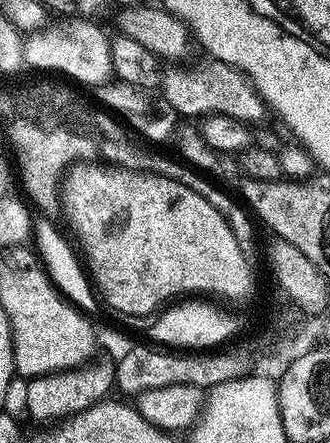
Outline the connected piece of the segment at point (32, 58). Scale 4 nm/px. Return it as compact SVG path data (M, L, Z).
M87 19L72 20L67 33L50 37L50 32L32 33L25 41L25 61L35 69L48 69L51 73L64 73L83 85L100 87L112 80L115 67L111 62L111 37L101 26Z

